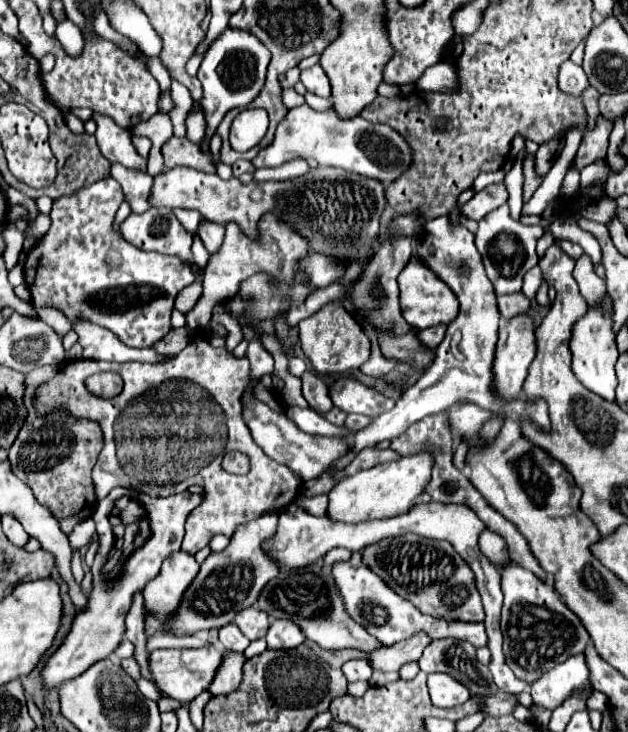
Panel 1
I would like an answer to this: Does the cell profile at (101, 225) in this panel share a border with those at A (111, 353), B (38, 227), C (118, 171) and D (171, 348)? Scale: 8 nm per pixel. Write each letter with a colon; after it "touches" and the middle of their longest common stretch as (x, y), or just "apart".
A: touches (112, 333)
B: touches (49, 227)
C: touches (120, 186)
D: touches (162, 337)

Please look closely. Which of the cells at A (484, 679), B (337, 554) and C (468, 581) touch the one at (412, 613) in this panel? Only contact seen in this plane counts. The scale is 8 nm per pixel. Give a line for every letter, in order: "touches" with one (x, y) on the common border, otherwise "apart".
A: touches (456, 637)
B: touches (342, 560)
C: touches (410, 601)

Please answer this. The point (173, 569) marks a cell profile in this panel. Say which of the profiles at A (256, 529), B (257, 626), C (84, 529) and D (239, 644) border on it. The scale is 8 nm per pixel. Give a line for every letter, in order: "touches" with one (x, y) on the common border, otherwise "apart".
A: touches (184, 594)
B: apart
C: apart
D: apart

